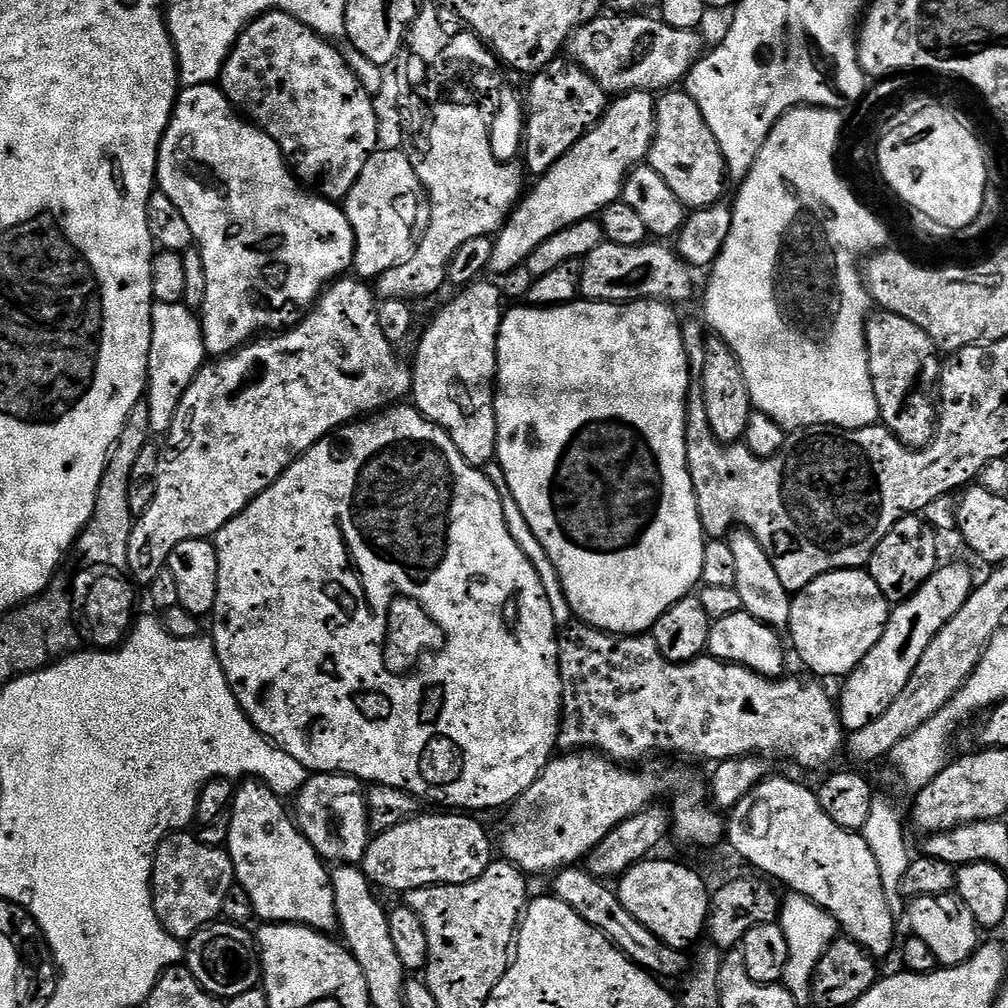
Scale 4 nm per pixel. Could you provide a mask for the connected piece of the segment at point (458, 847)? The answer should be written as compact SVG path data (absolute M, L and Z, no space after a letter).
M417 814L394 830L375 833L369 839L362 867L377 889L403 894L435 884L465 884L477 880L492 864L494 840L476 821L479 819L468 814L424 815Z

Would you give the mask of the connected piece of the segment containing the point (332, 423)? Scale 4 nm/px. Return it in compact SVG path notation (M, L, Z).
M340 278L335 281L316 301L314 307L305 315L299 324L281 331L273 340L256 338L230 352L226 356L213 359L205 363L200 373L190 382L186 394L182 394L182 402L178 402L178 414L174 414L174 422L166 433L165 444L162 444L160 461L158 462L158 486L154 490L154 502L142 515L135 517L130 542L128 543L128 574L137 585L147 586L158 578L158 574L167 565L170 554L178 542L187 540L203 540L215 537L217 532L226 526L236 515L243 510L258 494L262 494L270 485L279 478L284 471L293 464L301 454L310 450L323 436L328 436L337 428L351 424L369 414L375 414L383 409L399 405L403 396L407 397L412 390L412 370L409 361L404 361L399 356L397 349L390 342L386 342L386 334L382 334L382 326L378 326L377 297L372 297L372 292L367 283L360 278Z

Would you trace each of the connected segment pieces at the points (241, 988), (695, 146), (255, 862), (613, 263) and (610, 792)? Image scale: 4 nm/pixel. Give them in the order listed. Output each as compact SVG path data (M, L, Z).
M216 922L211 926L202 928L192 935L192 939L186 944L186 967L192 971L194 979L212 996L227 998L246 994L246 990L257 987L261 983L262 973L260 971L260 950L255 935L248 933L247 927L230 924L227 922Z
M668 90L656 100L656 133L646 157L647 163L658 174L662 174L662 182L674 190L674 194L688 210L708 208L711 204L719 204L725 199L724 184L729 183L728 167L722 158L722 150L718 150L718 141L710 134L710 126L706 126L706 118L702 118L702 110L694 102L694 98L683 90Z
M248 778L244 784L235 789L232 807L228 820L228 844L226 851L232 860L235 883L250 894L250 902L254 902L254 910L261 921L273 924L305 924L308 928L325 934L331 933L338 924L336 899L332 889L332 877L325 861L310 846L310 842L300 833L295 819L284 809L285 801L270 790L261 780Z
M645 242L638 246L618 246L602 243L582 261L580 296L597 304L631 304L634 300L663 300L673 306L681 306L692 296L693 269L680 256L679 251L667 248L664 242Z
M591 750L560 754L549 760L540 777L515 800L507 813L508 825L500 840L498 836L499 851L500 848L504 851L501 852L503 859L516 865L525 874L555 874L565 866L579 865L620 823L626 822L657 799L655 774L636 771L640 770L618 764Z

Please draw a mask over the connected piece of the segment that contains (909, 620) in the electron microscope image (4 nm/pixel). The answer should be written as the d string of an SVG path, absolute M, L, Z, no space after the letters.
M948 564L945 568L943 565L937 567L936 571L932 573L932 577L911 598L903 600L901 604L895 605L891 609L882 638L878 638L878 642L872 647L870 654L866 654L866 658L862 658L862 662L858 662L856 669L843 681L844 689L841 690L840 696L838 692L840 723L844 725L845 733L862 730L862 726L870 726L870 722L874 722L874 718L882 718L882 714L889 708L890 702L894 702L894 698L898 698L898 694L902 694L906 681L910 679L910 674L914 674L914 666L918 666L922 654L926 654L926 646L930 646L930 642L934 642L938 630L942 630L942 626L946 622L950 622L950 618L954 618L954 614L958 614L958 610L962 610L966 598L970 598L973 587L972 572L966 565Z

